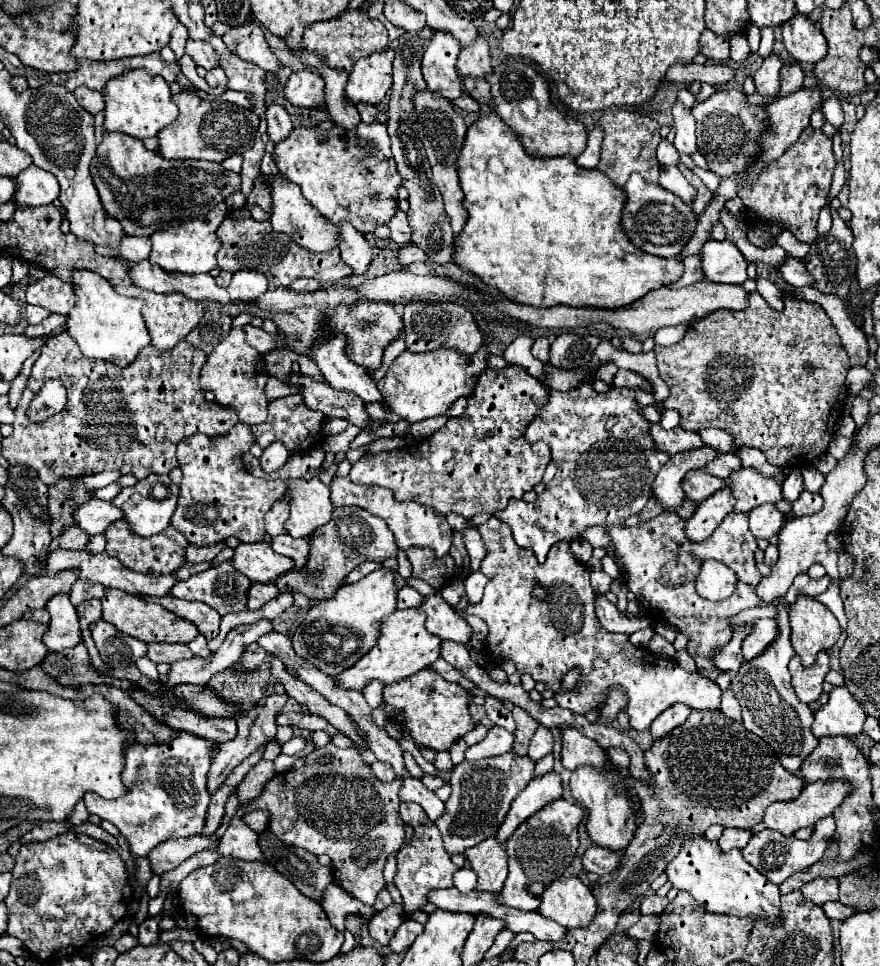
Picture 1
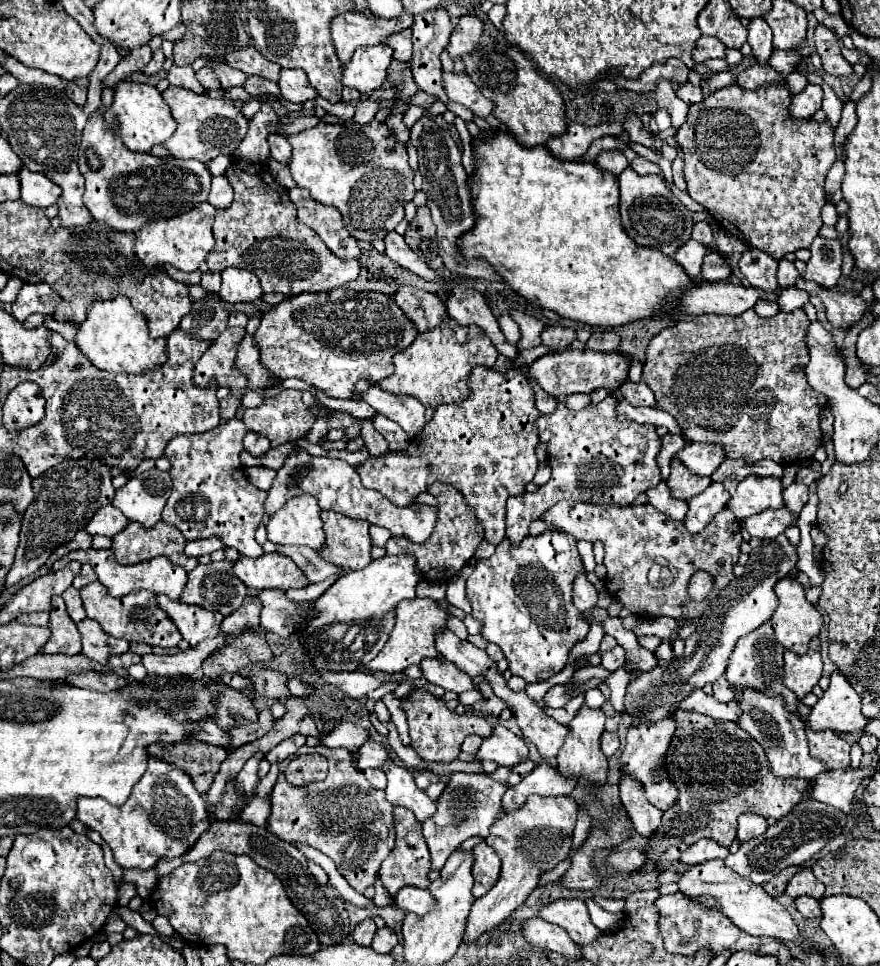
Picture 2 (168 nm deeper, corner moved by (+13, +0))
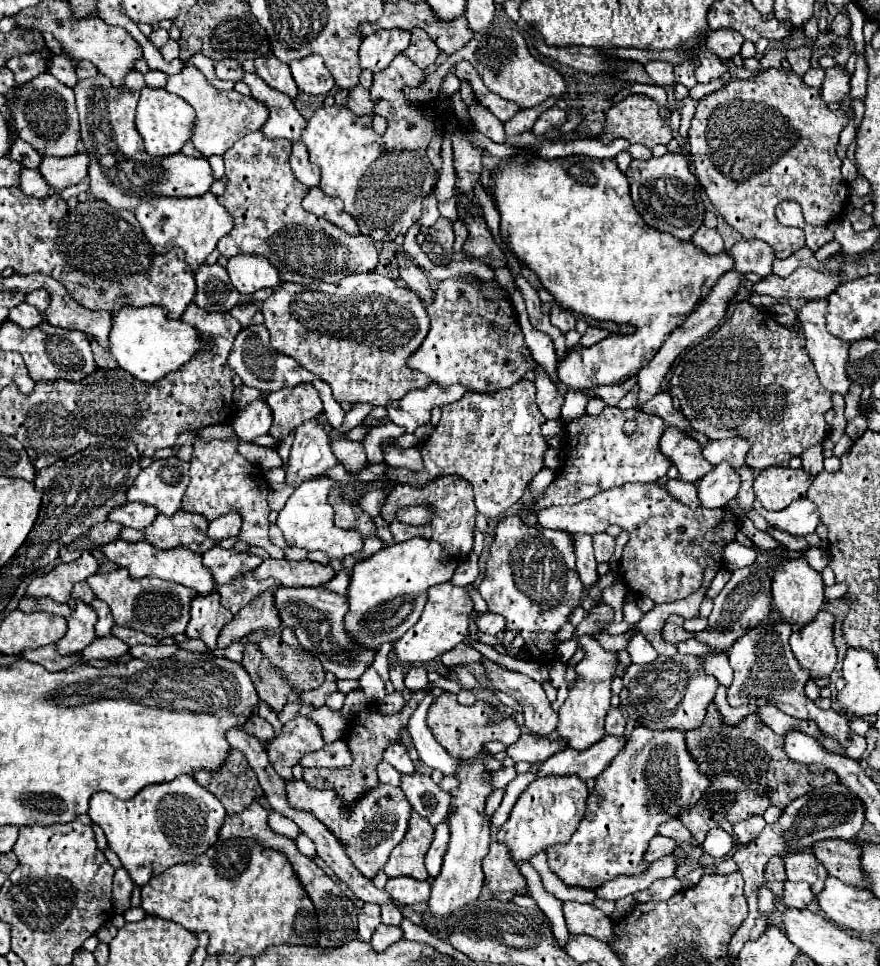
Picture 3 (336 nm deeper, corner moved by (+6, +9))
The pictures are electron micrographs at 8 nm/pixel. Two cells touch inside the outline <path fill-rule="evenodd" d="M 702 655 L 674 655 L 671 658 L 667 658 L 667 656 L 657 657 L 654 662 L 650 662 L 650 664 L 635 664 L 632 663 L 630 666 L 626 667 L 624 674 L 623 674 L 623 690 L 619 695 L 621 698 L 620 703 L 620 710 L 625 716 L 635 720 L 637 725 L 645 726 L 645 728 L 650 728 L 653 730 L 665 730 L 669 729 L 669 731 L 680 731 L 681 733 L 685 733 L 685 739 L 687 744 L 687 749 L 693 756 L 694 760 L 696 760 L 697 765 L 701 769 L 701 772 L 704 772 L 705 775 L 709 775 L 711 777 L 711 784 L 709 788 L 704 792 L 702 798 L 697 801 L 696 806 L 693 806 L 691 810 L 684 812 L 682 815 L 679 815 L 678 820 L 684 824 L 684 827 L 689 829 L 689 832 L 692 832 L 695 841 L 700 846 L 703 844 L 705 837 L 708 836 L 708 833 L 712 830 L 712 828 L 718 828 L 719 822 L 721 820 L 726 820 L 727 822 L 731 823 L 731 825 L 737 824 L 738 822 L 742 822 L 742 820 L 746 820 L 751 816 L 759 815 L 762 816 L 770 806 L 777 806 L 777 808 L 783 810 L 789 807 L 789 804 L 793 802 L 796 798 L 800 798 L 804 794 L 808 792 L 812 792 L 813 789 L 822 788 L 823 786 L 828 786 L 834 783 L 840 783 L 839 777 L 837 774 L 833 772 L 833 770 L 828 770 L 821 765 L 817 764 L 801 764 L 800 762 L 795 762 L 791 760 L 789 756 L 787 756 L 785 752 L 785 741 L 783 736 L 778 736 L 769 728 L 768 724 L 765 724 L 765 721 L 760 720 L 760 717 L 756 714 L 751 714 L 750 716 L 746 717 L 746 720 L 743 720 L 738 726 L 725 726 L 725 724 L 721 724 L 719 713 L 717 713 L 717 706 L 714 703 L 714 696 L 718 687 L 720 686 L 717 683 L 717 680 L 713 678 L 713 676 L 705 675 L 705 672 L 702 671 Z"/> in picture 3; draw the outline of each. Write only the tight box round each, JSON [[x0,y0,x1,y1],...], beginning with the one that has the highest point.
[[619,655,718,733],[678,703,840,846]]

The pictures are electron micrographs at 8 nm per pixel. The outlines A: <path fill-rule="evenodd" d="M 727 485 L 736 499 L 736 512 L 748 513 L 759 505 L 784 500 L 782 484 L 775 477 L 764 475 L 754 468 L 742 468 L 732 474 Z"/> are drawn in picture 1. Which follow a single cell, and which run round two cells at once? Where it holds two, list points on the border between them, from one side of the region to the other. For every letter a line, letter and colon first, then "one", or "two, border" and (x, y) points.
A: one

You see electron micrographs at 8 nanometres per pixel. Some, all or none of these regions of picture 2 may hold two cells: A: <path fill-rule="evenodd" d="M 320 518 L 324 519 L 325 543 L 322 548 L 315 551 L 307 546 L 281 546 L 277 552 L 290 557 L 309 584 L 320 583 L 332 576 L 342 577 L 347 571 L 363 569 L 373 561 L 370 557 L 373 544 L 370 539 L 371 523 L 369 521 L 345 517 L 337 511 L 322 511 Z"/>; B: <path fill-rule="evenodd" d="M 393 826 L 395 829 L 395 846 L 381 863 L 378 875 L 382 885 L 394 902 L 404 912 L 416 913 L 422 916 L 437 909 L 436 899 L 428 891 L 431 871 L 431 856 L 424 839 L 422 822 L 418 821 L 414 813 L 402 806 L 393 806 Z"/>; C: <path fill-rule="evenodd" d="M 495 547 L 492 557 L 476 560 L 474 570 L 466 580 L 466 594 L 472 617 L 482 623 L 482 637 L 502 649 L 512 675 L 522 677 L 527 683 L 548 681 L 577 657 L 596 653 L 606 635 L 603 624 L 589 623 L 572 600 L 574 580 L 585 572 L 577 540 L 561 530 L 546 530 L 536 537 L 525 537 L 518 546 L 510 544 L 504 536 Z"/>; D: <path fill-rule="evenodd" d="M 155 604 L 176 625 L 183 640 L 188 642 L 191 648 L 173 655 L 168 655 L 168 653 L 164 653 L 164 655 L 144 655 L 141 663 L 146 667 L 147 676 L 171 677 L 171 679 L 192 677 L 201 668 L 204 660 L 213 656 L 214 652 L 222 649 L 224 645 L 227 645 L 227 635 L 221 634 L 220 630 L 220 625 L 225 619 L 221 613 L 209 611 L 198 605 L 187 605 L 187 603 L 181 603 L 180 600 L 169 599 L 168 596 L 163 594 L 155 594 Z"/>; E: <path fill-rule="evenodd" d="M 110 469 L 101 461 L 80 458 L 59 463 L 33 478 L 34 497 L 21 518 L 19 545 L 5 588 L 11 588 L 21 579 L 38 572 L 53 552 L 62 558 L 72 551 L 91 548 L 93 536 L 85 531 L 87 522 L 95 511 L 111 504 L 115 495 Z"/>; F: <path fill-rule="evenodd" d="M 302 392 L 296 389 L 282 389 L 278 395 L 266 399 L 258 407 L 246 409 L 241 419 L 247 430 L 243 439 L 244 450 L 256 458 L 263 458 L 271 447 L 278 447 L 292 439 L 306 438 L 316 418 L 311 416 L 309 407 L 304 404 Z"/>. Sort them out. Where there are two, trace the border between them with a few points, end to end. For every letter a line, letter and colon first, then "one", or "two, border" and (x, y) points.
A: two, border (317, 551), (317, 554), (323, 560), (341, 566), (346, 572)
B: two, border (427, 889), (406, 885), (394, 897)
C: two, border (591, 623), (585, 637), (569, 651), (568, 662)
D: two, border (220, 634), (218, 633), (213, 637), (202, 640), (191, 647)
E: two, border (84, 530), (79, 530), (70, 540), (54, 551)
F: two, border (247, 432), (255, 432), (264, 436), (271, 446)

